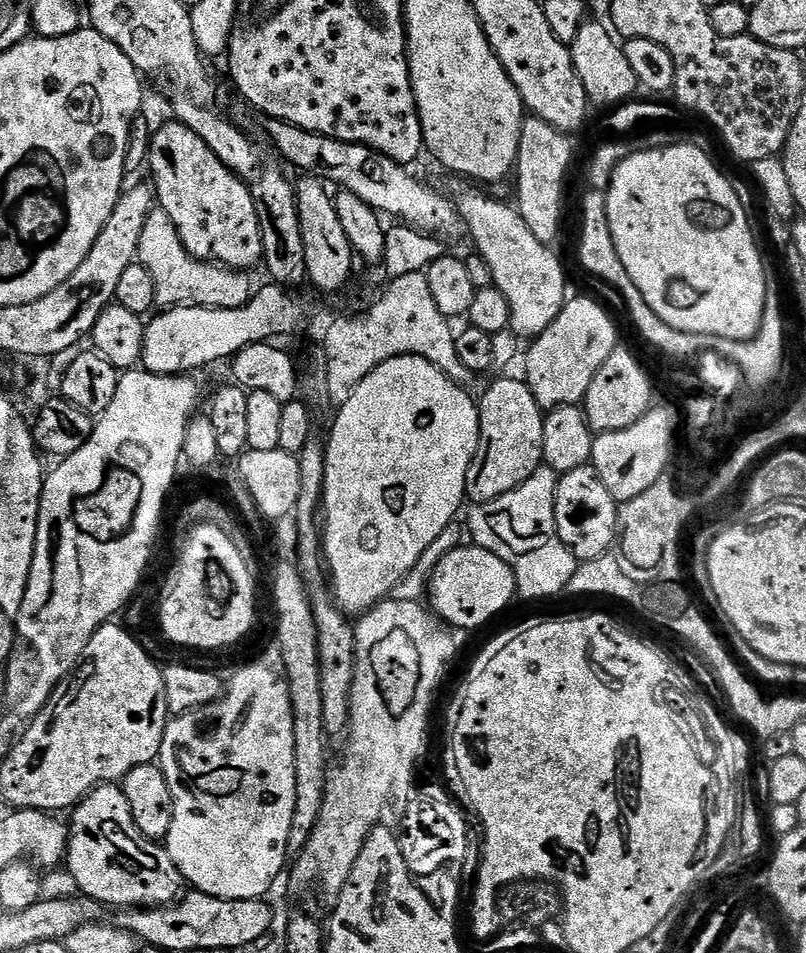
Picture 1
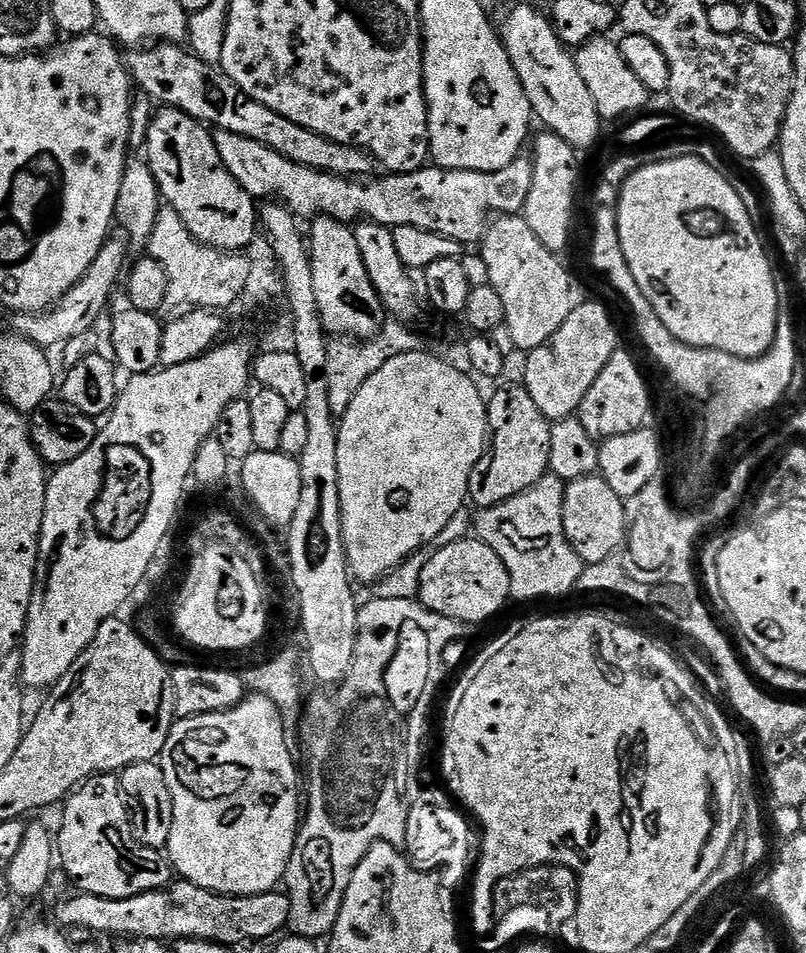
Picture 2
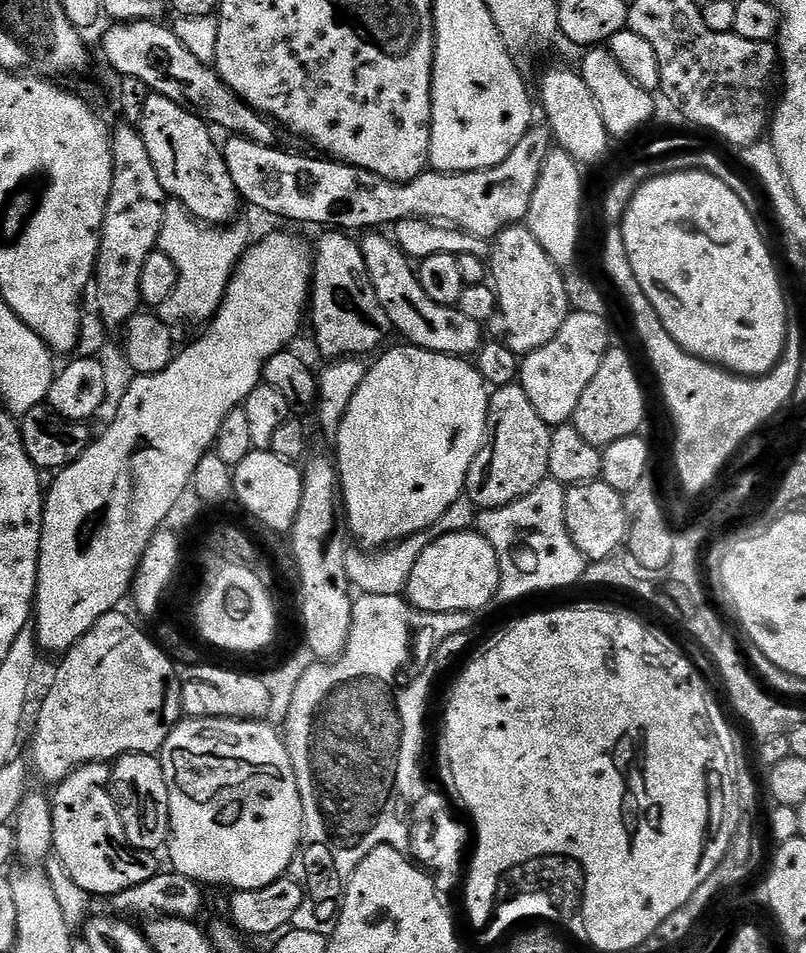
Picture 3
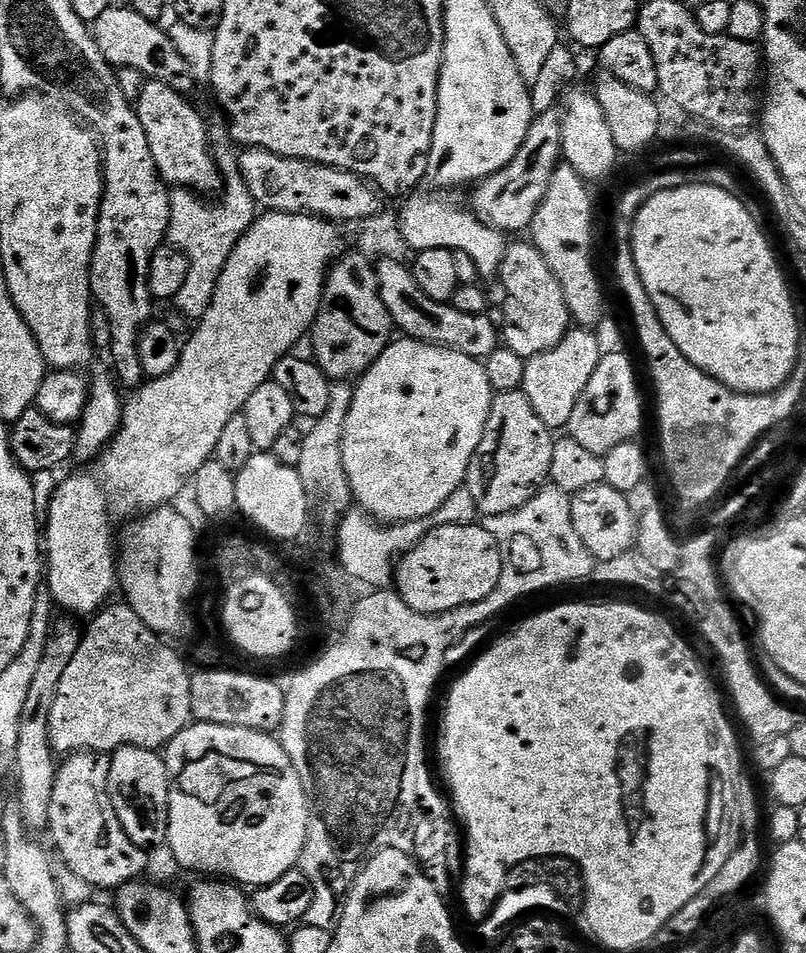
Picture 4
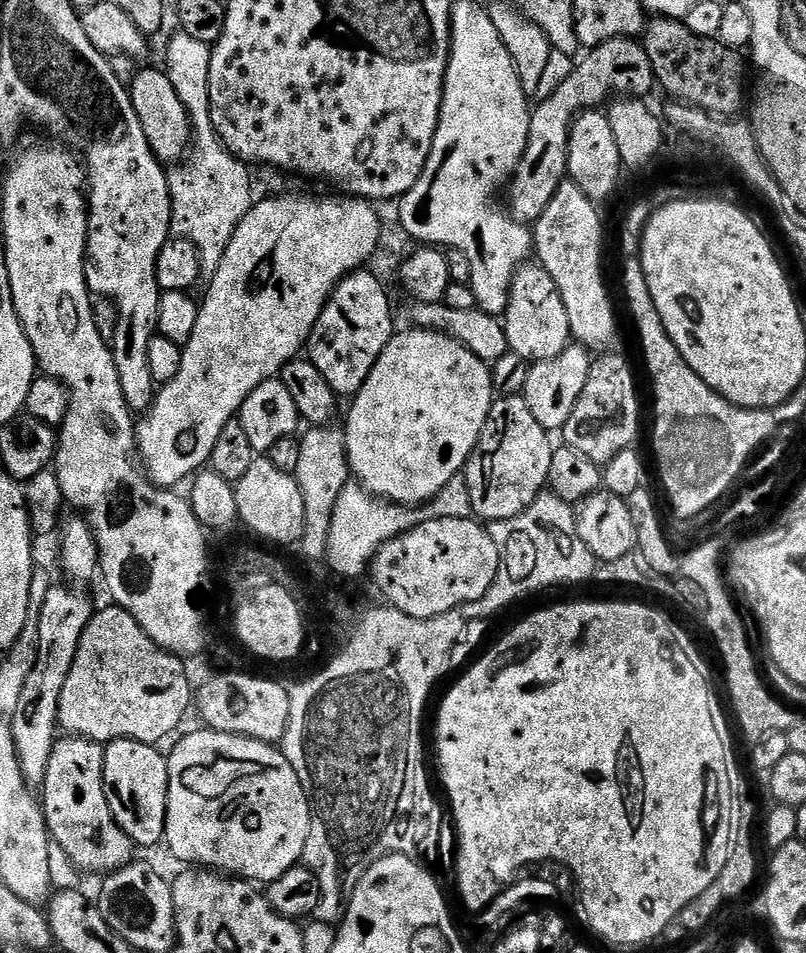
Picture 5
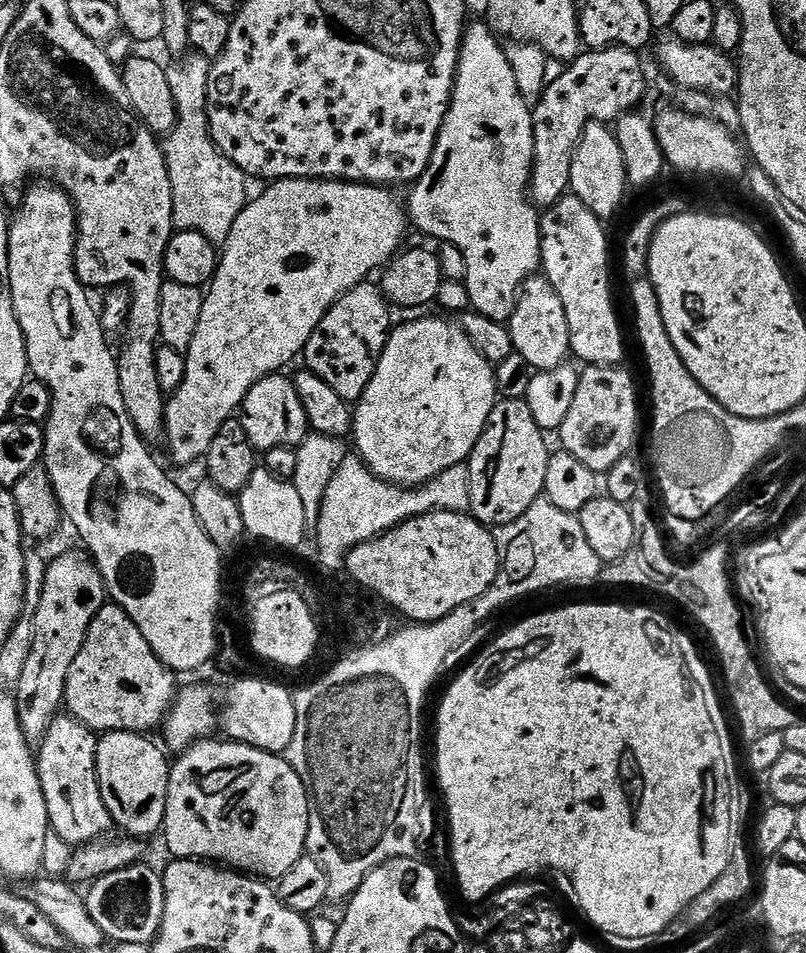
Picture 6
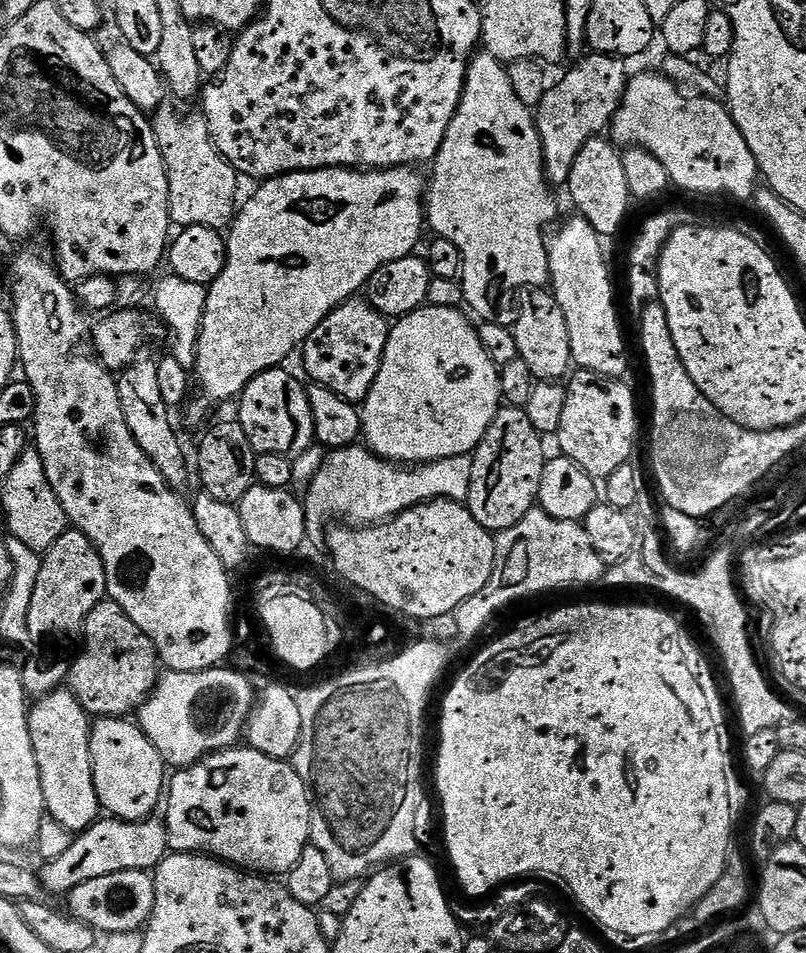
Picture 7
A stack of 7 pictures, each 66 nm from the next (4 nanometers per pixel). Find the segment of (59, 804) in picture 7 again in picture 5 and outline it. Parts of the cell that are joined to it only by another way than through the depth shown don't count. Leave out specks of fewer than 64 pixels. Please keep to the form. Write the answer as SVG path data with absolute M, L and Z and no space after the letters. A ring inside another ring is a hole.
M83 738L57 739L50 766L46 766L42 807L49 837L66 850L75 867L77 864L84 872L107 874L133 863L132 840L120 829L114 814L110 814L110 802L106 802L103 744Z

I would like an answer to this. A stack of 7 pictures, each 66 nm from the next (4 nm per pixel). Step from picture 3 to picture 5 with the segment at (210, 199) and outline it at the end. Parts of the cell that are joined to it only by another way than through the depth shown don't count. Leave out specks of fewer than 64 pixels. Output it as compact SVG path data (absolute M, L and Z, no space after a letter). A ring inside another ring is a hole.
M141 67L133 78L130 91L134 114L138 114L138 122L142 122L142 134L146 134L146 142L150 142L152 153L165 166L179 164L190 147L192 123L186 106L182 106L178 93L174 91L174 82L170 82L167 71Z

